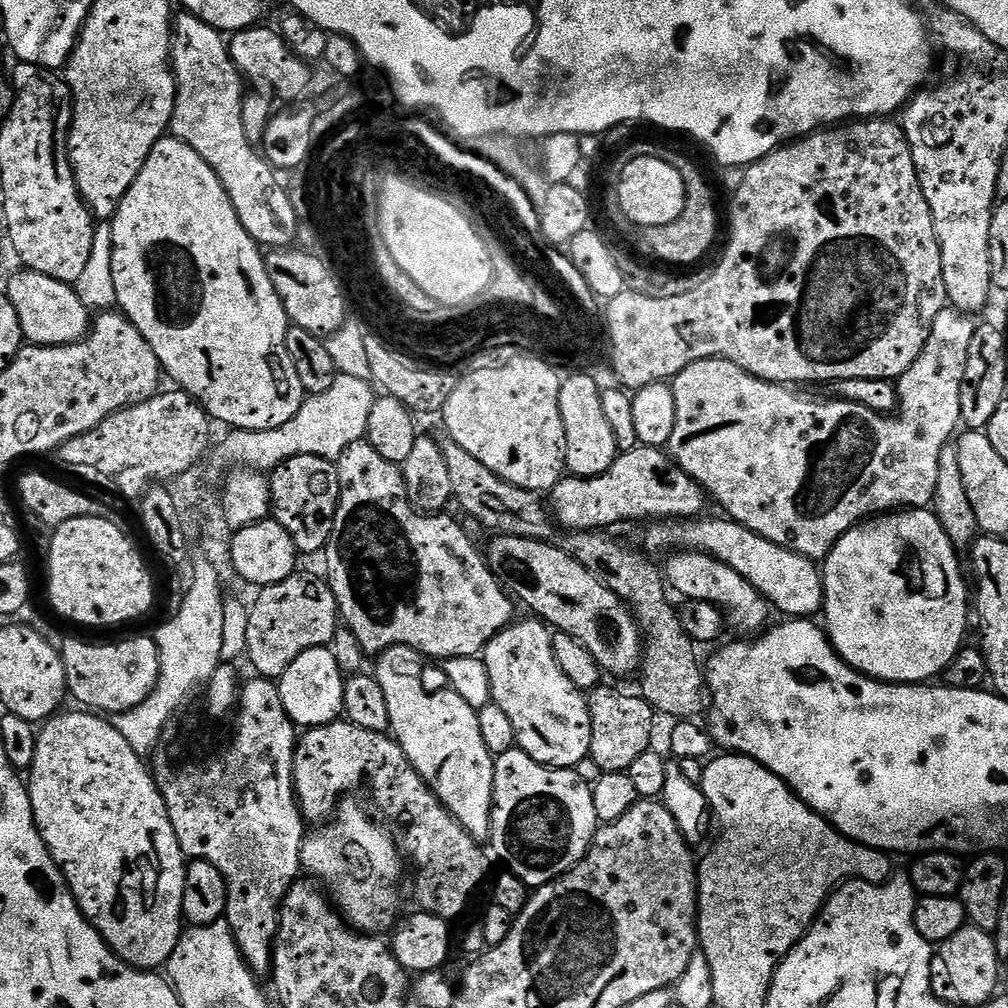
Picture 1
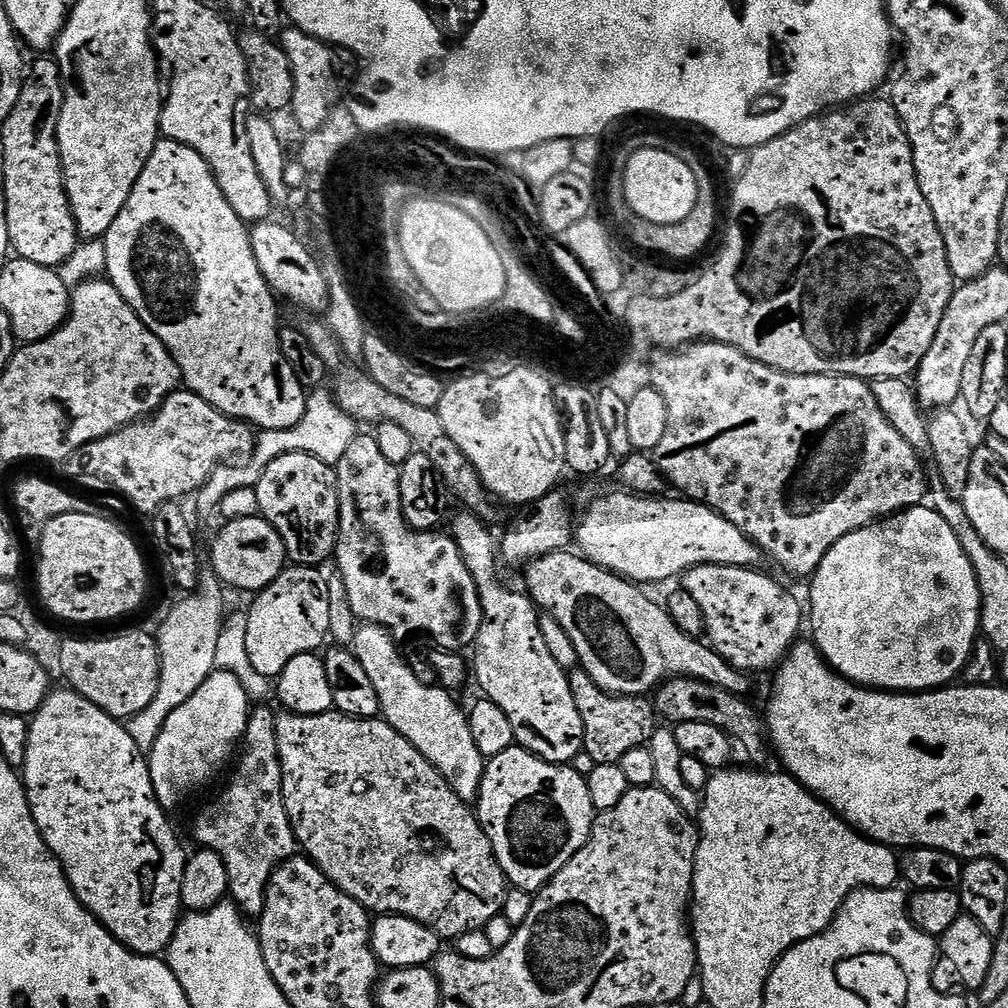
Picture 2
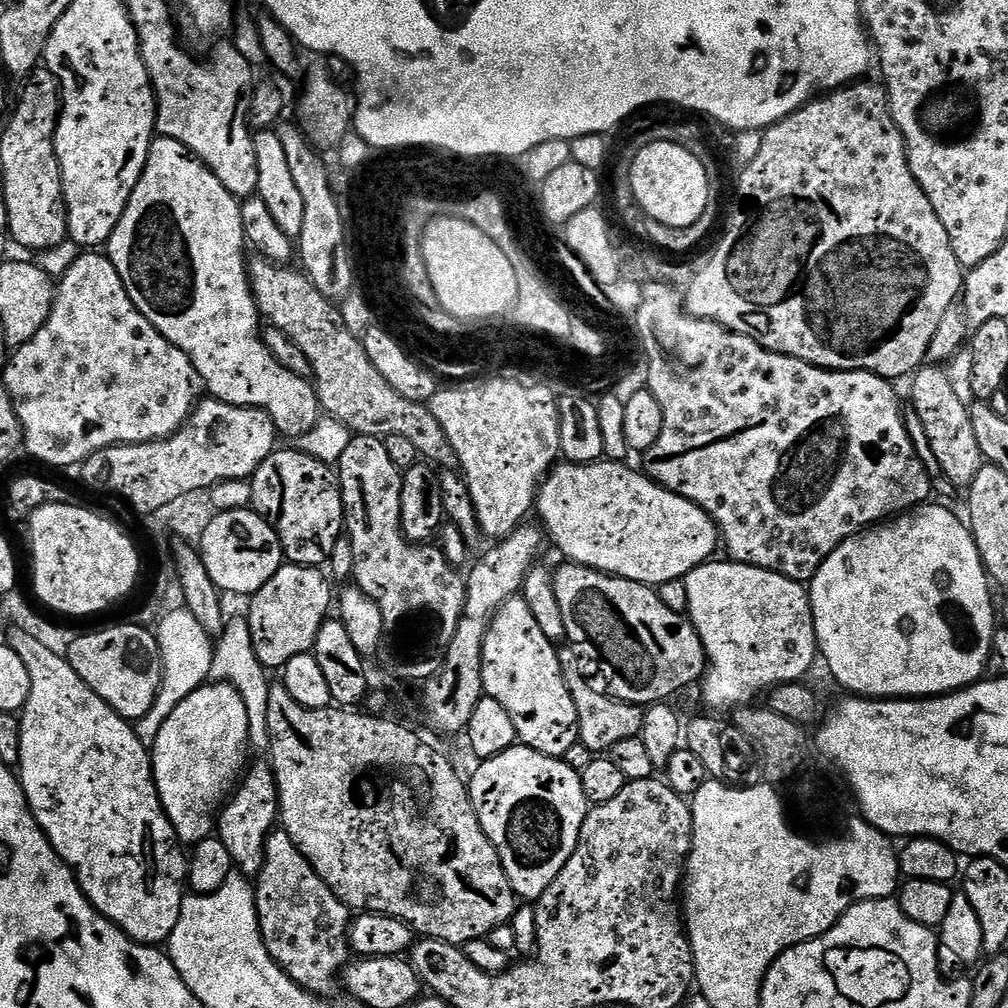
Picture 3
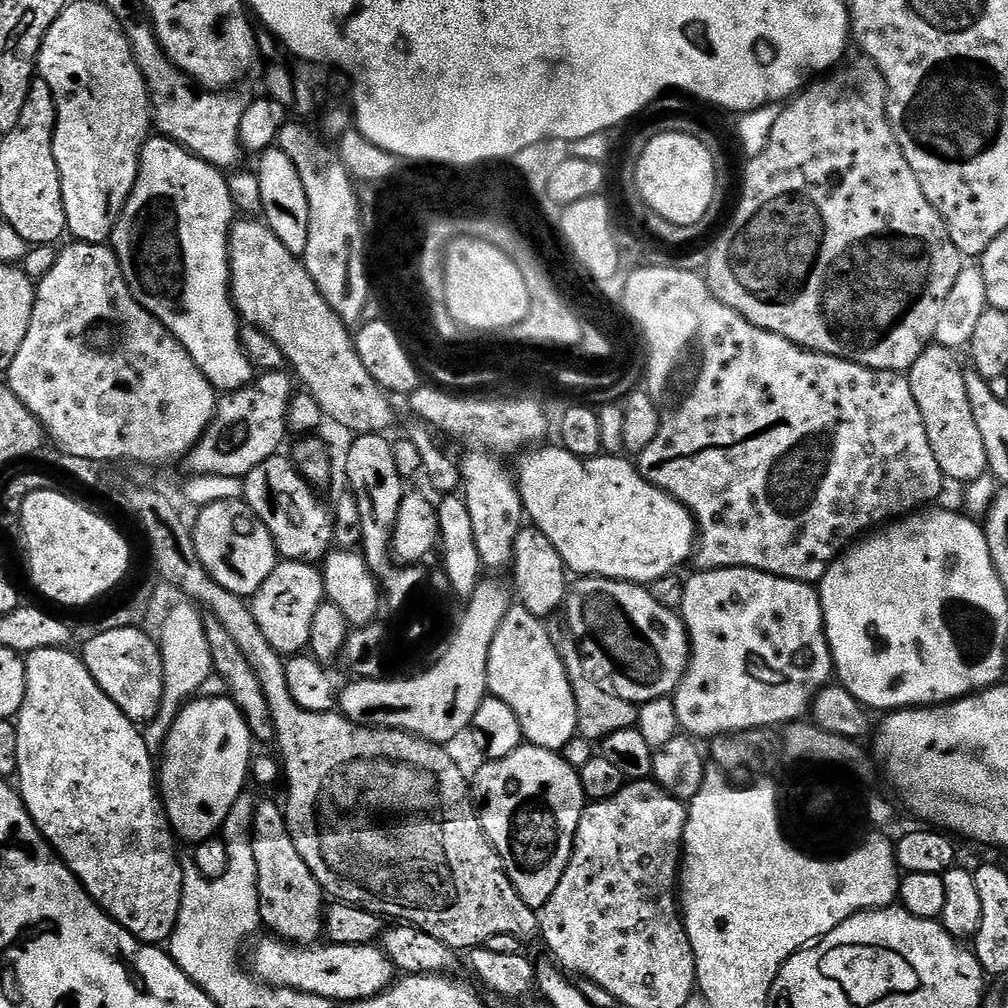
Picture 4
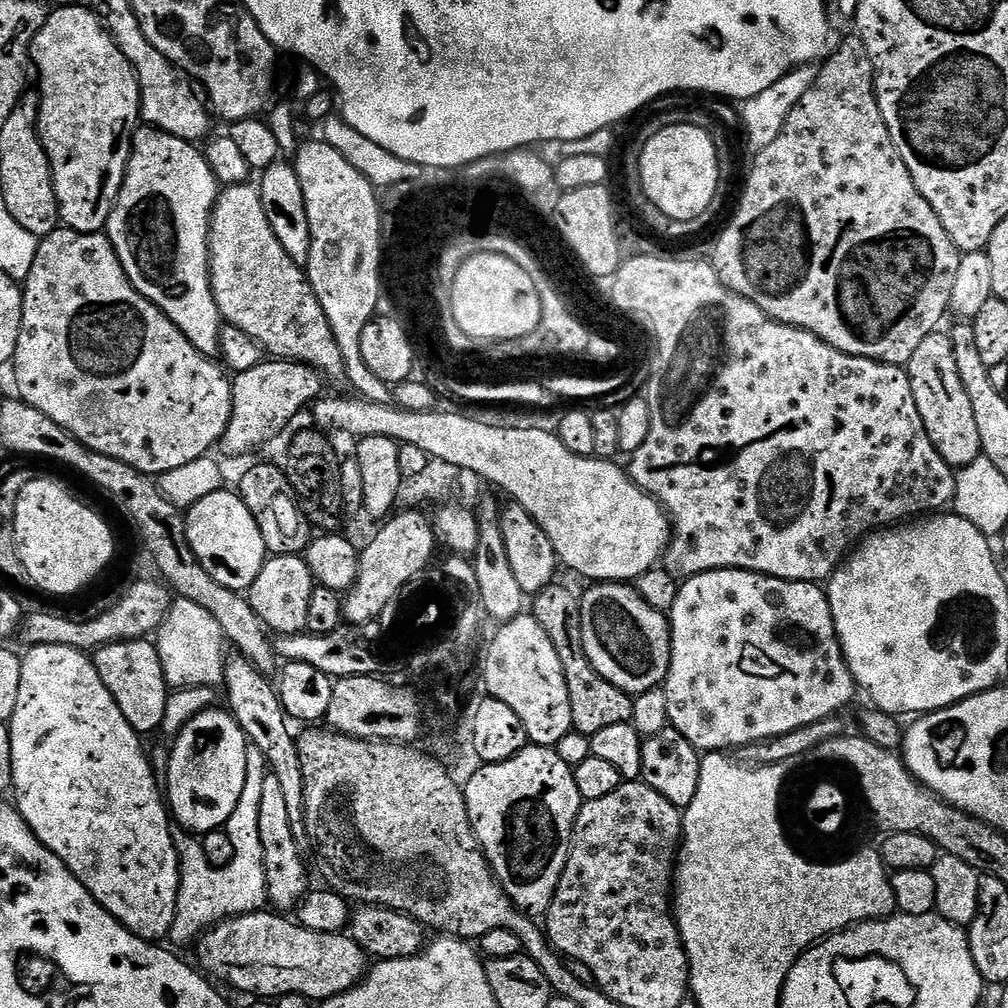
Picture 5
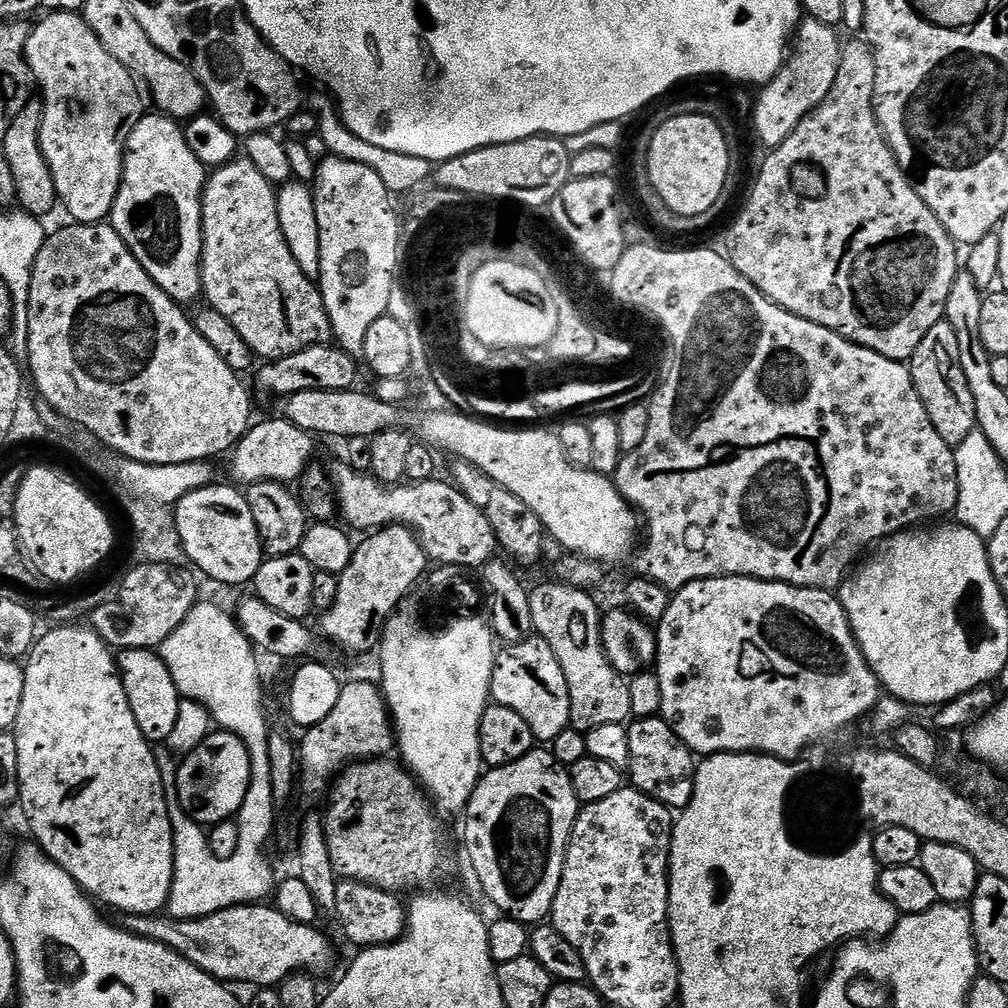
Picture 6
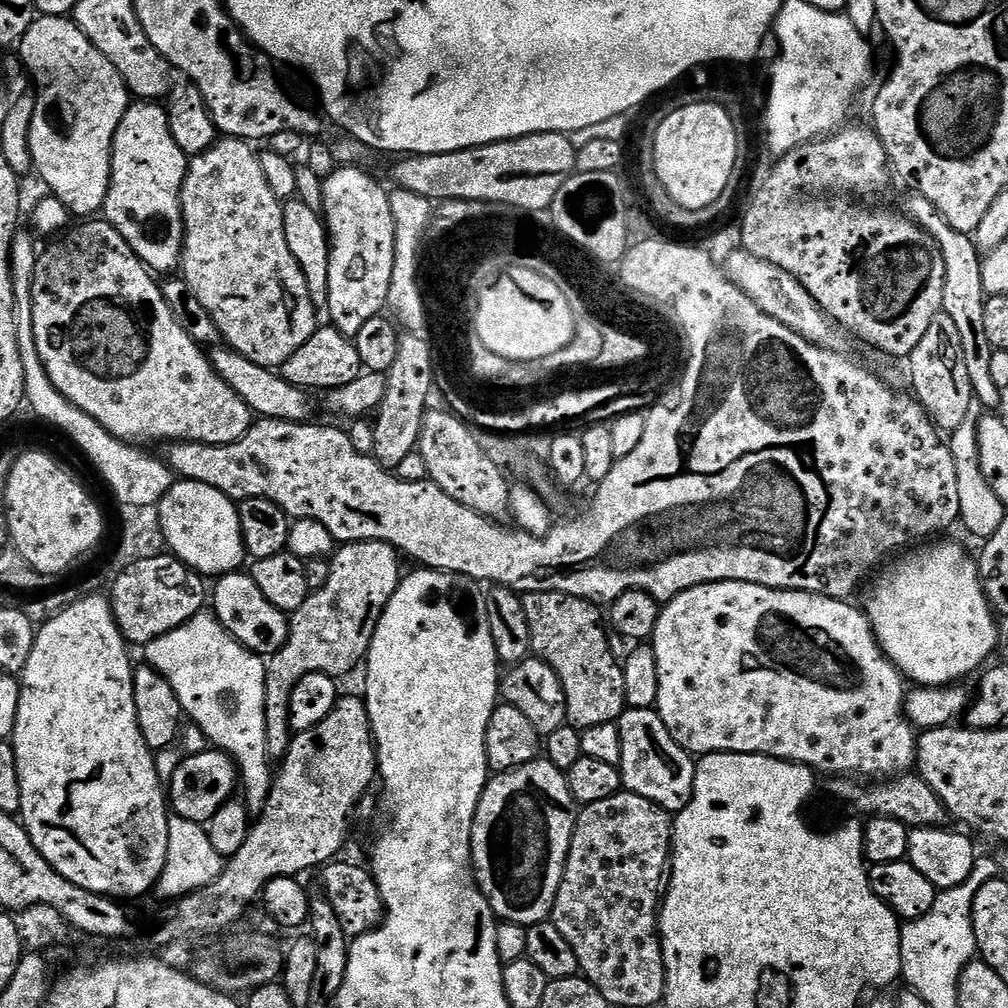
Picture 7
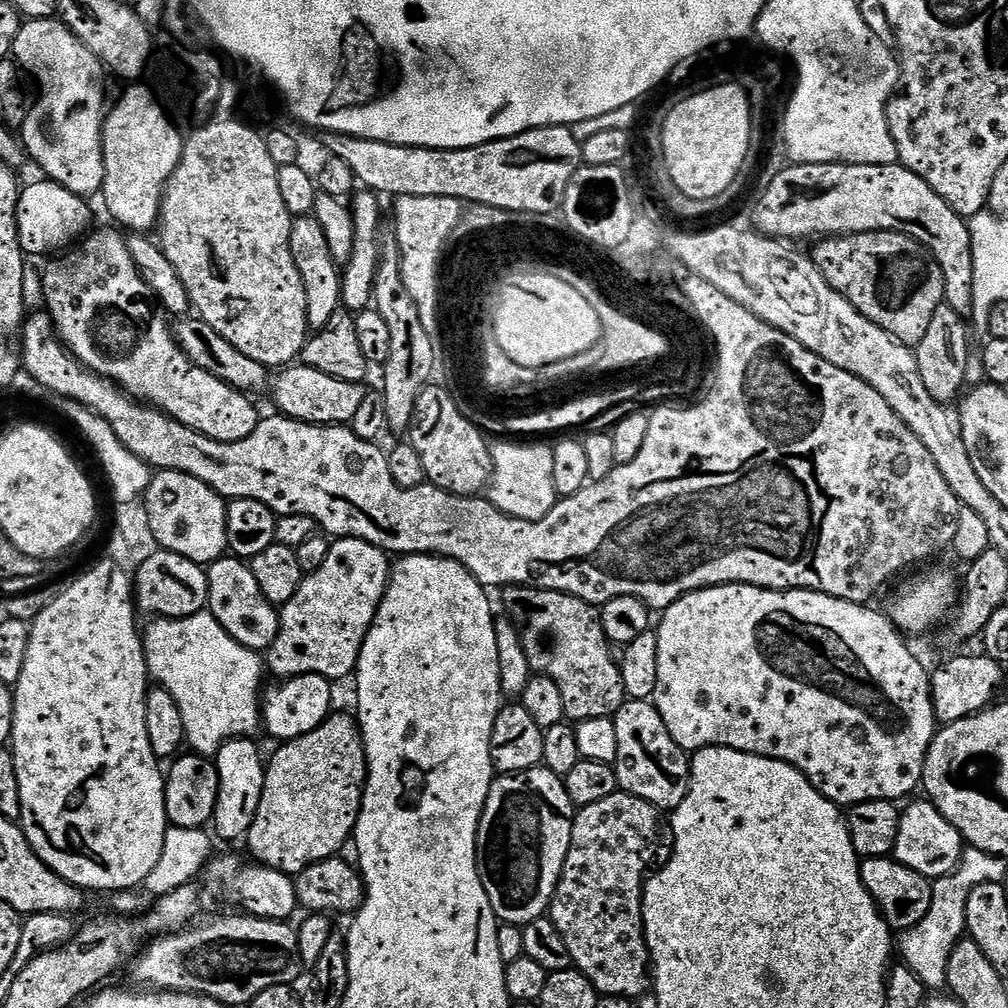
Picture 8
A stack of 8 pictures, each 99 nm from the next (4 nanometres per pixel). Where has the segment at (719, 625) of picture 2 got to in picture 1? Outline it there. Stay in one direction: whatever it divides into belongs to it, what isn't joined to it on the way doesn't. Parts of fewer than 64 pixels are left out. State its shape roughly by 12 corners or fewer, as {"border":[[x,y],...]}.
{"border":[[704,552],[666,567],[673,593],[717,604],[731,627],[759,633],[770,605],[742,574]]}

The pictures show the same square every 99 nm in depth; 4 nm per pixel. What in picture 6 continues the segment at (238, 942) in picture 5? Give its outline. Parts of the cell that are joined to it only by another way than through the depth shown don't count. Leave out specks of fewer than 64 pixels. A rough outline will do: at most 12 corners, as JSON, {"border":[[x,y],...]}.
{"border":[[264,902],[197,920],[124,916],[221,982],[276,988],[336,960],[319,927]]}

